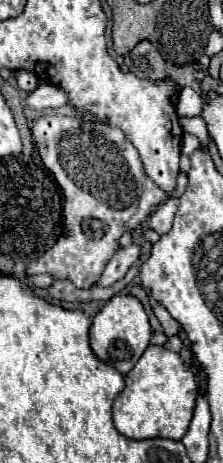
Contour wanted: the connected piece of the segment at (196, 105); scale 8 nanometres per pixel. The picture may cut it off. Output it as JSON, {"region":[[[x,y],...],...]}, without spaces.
{"region":[[[184,88],[178,98],[178,114],[180,116],[198,116],[202,110],[202,96],[192,88]]]}

